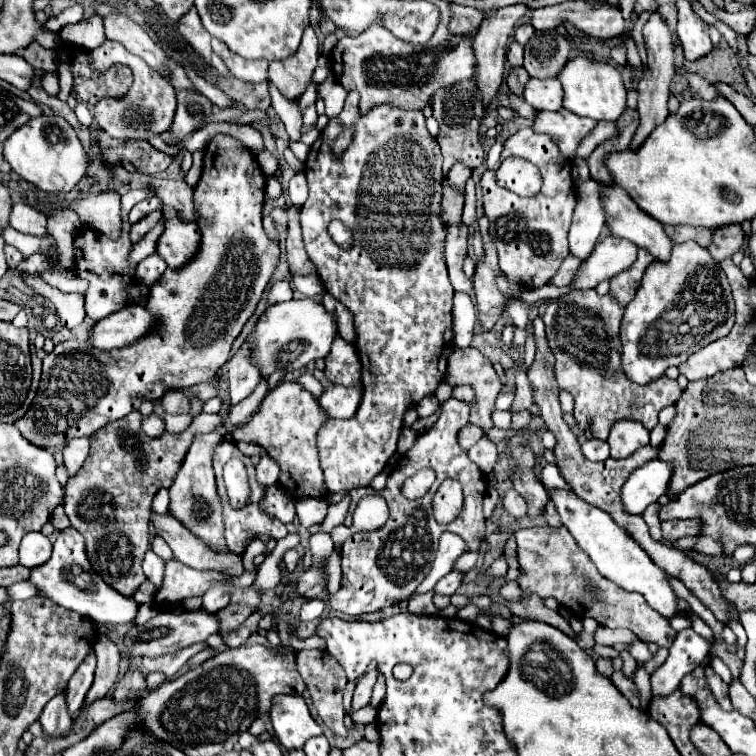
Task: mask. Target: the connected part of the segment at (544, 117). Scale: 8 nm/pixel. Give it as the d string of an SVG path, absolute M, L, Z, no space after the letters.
M567 109L555 113L539 111L539 115L533 121L533 129L537 133L547 133L559 141L559 149L567 159L573 159L577 145L595 125L597 125L595 119L579 117L575 113L569 113Z

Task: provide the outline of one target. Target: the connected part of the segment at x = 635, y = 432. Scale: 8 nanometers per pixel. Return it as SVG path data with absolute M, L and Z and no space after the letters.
M621 419L611 427L607 443L611 445L613 459L625 459L635 453L635 449L649 443L649 431L639 421Z

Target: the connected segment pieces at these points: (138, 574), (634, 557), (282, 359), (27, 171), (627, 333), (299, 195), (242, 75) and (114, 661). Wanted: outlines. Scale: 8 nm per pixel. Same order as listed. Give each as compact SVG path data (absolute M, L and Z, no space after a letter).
M131 413L91 435L91 455L77 475L69 477L63 505L71 527L85 537L85 551L95 573L125 597L131 597L147 579L141 563L149 549L149 519L155 493L173 485L175 473L191 447L193 433L210 432L225 423L221 413L201 413L193 418L185 433L165 433L159 439L151 439L143 433L141 419L141 413Z
M549 493L549 497L555 501L563 525L575 537L579 547L587 551L587 555L591 557L591 561L603 577L607 577L625 591L641 593L647 605L659 611L663 617L671 619L677 615L679 597L671 589L669 575L663 569L659 569L651 561L651 557L623 529L619 529L619 525L615 525L615 521L611 521L611 515L603 513L601 509L595 509L593 505L587 505L585 501L579 501L575 493Z
M291 299L287 303L271 305L271 309L259 317L255 333L247 341L251 343L251 353L261 369L261 375L271 375L277 369L295 371L305 367L309 361L327 357L337 333L339 329L335 315L329 313L319 301Z
M41 115L17 129L5 141L5 159L21 179L53 195L69 193L87 173L87 155L75 129L57 115Z
M687 241L681 245L673 245L671 261L667 265L659 265L655 261L649 265L643 281L637 289L635 299L627 305L623 321L621 321L621 367L627 379L637 385L647 385L659 377L663 377L665 369L671 365L681 365L689 355L703 349L705 345L729 335L735 323L735 301L731 297L729 281L719 269L717 261L711 261L707 249L697 245L695 241Z
M297 173L289 181L289 197L291 197L291 203L295 207L301 207L307 201L307 181L305 181L303 173Z
M213 39L211 41L213 51L223 59L223 63L227 65L227 69L241 81L247 83L261 83L267 81L267 61L265 59L255 59L255 61L247 61L243 57L239 57L237 53L233 53L223 41Z
M99 635L93 649L97 653L97 671L95 671L93 687L89 689L89 693L85 697L85 705L89 705L89 701L97 701L97 699L105 697L107 691L111 691L119 679L121 653L117 649L117 643L105 635Z

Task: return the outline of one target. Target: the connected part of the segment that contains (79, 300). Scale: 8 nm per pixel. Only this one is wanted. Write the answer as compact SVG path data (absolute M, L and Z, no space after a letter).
M23 273L21 275L23 283L35 293L41 295L43 299L49 299L59 315L59 321L63 327L73 329L77 325L81 325L85 321L85 307L83 307L83 295L73 295L73 293L61 293L59 289L47 285L45 281L41 281L41 277Z

